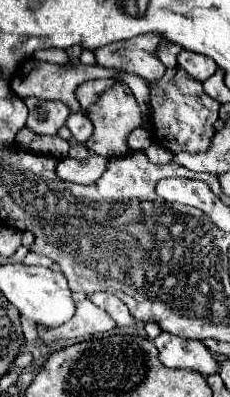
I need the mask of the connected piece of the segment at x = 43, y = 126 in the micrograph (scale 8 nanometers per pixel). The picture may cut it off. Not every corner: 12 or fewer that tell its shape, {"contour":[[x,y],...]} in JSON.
{"contour":[[26,98],[26,126],[40,136],[58,134],[70,110],[60,102]]}

